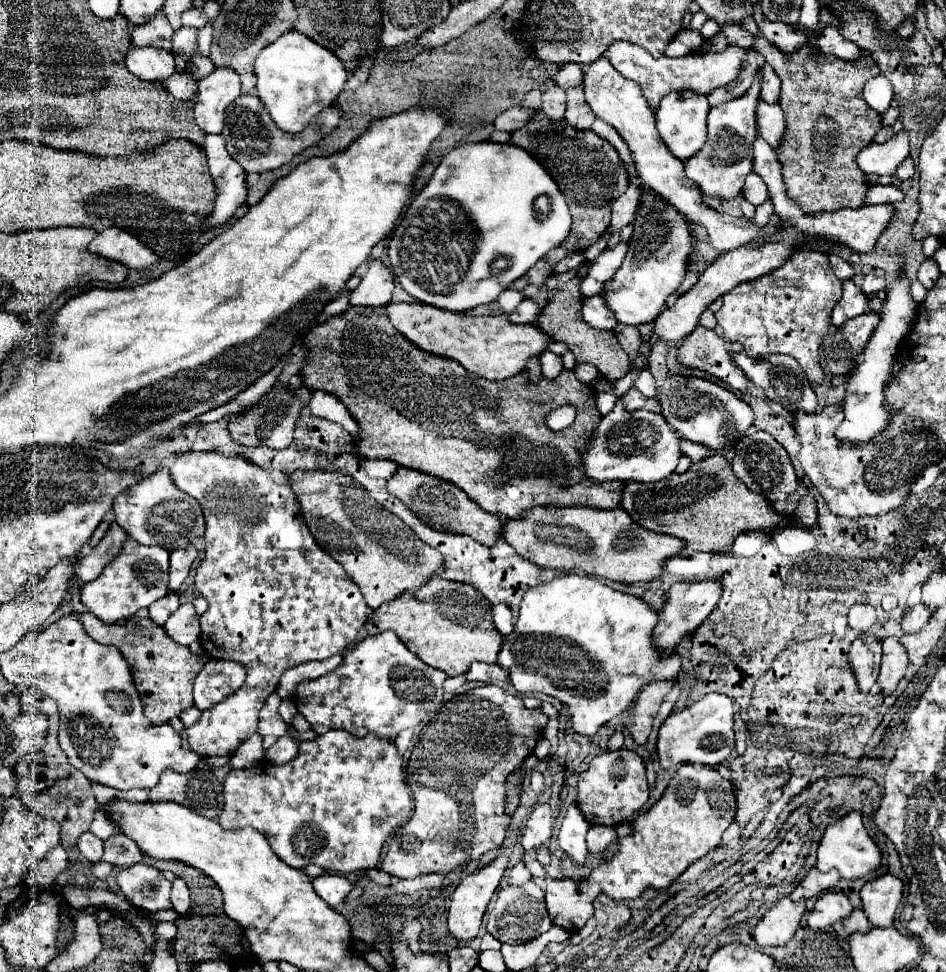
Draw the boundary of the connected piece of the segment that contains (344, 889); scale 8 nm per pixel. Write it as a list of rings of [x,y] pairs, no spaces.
[[[325,875],[325,877],[313,879],[313,887],[315,887],[315,893],[325,903],[329,903],[331,907],[339,907],[343,905],[345,897],[351,893],[353,883],[343,875]]]

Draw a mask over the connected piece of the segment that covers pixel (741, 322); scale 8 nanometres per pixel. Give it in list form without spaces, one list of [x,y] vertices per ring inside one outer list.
[[[795,249],[775,271],[737,285],[723,295],[723,307],[715,313],[723,327],[723,337],[741,343],[753,359],[773,353],[791,355],[803,367],[811,385],[825,383],[825,371],[819,363],[819,347],[831,329],[831,311],[841,299],[841,281],[835,277],[825,253]]]

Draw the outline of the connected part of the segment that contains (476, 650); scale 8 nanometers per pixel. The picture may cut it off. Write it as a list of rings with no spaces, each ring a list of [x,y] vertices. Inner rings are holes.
[[[429,577],[415,593],[401,593],[401,597],[375,609],[367,621],[367,633],[377,635],[387,629],[395,631],[421,661],[447,675],[465,673],[473,661],[495,663],[501,649],[501,633],[493,627],[487,599],[467,583],[455,583],[441,577]]]

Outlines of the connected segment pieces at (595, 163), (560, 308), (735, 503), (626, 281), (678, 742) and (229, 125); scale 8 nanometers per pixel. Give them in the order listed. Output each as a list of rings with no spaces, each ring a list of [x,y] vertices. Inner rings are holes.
[[[539,111],[525,127],[517,129],[511,135],[511,143],[537,157],[537,161],[545,165],[549,175],[561,187],[573,217],[571,233],[563,245],[573,251],[585,251],[591,247],[609,227],[613,201],[629,187],[629,175],[625,173],[623,161],[619,159],[619,153],[613,149],[613,145],[593,131],[577,131],[569,129],[565,121],[551,121],[543,111]]]
[[[583,261],[579,265],[579,271],[563,285],[563,289],[557,289],[553,299],[547,301],[541,309],[541,315],[539,315],[539,327],[549,333],[551,337],[555,337],[557,341],[563,341],[571,353],[575,355],[577,363],[593,363],[601,375],[609,381],[617,381],[621,379],[627,371],[629,371],[629,365],[631,365],[631,359],[629,355],[623,351],[623,347],[619,345],[617,337],[613,331],[599,331],[599,329],[593,329],[585,323],[585,319],[581,317],[581,305],[583,305],[583,295],[581,295],[581,281],[585,279],[585,273],[589,271],[589,261]]]
[[[715,453],[703,461],[697,461],[683,475],[669,475],[657,483],[639,483],[629,481],[623,489],[621,507],[637,521],[641,527],[647,527],[657,533],[679,537],[687,543],[683,549],[683,557],[691,557],[697,553],[731,553],[731,547],[737,535],[745,531],[773,531],[779,527],[789,527],[791,523],[801,527],[817,525],[817,503],[813,495],[803,497],[803,511],[795,511],[793,515],[777,513],[765,497],[751,493],[741,481],[737,481],[731,463]]]
[[[641,187],[641,205],[633,219],[629,251],[621,269],[615,273],[605,291],[605,301],[613,309],[617,321],[625,325],[655,321],[657,315],[665,309],[667,297],[675,291],[675,287],[681,285],[693,251],[695,241],[689,229],[689,221],[669,203],[665,203],[665,199]]]
[[[709,693],[695,701],[691,707],[685,707],[679,713],[669,715],[657,737],[659,761],[665,769],[677,763],[701,763],[701,765],[719,765],[735,749],[735,731],[733,731],[733,701],[723,693]]]
[[[239,95],[225,109],[223,137],[227,141],[227,151],[231,153],[231,157],[237,163],[241,163],[241,167],[247,173],[265,173],[265,171],[279,169],[281,165],[287,165],[297,153],[301,153],[303,149],[315,145],[323,135],[331,133],[337,127],[339,119],[341,119],[341,109],[335,107],[335,105],[331,105],[329,109],[321,111],[315,117],[315,121],[305,127],[305,131],[291,135],[291,133],[285,133],[283,129],[277,129],[277,125],[273,125],[273,119],[269,119],[269,113],[263,107],[263,103],[259,101],[259,97]]]

